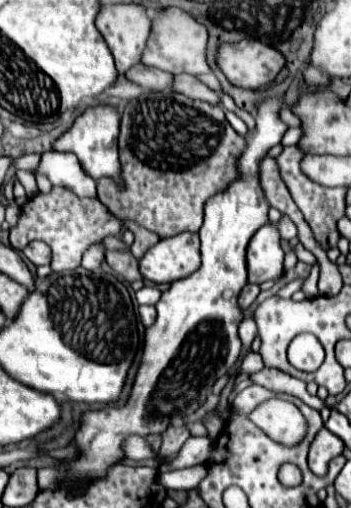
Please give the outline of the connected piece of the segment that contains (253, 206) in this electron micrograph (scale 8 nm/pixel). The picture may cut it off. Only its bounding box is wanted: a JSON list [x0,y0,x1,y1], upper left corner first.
[37,97,287,489]

